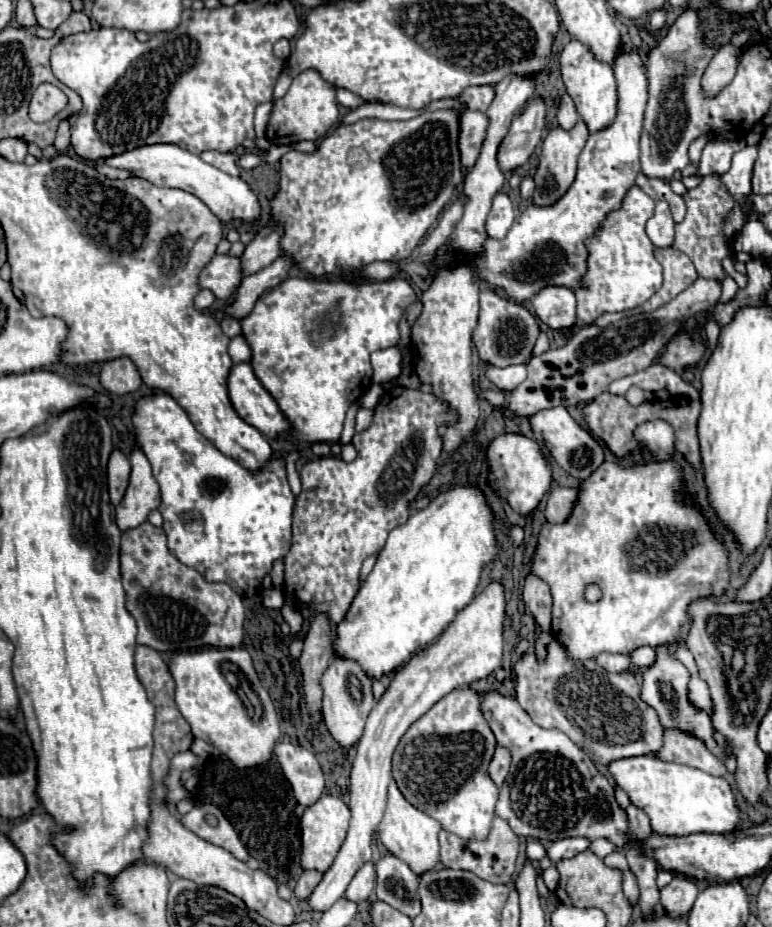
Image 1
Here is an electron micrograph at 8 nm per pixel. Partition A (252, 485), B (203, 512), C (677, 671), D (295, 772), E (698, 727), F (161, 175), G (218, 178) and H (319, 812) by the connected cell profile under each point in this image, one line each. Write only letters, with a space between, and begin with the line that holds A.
A B
C E
D
F G
H

